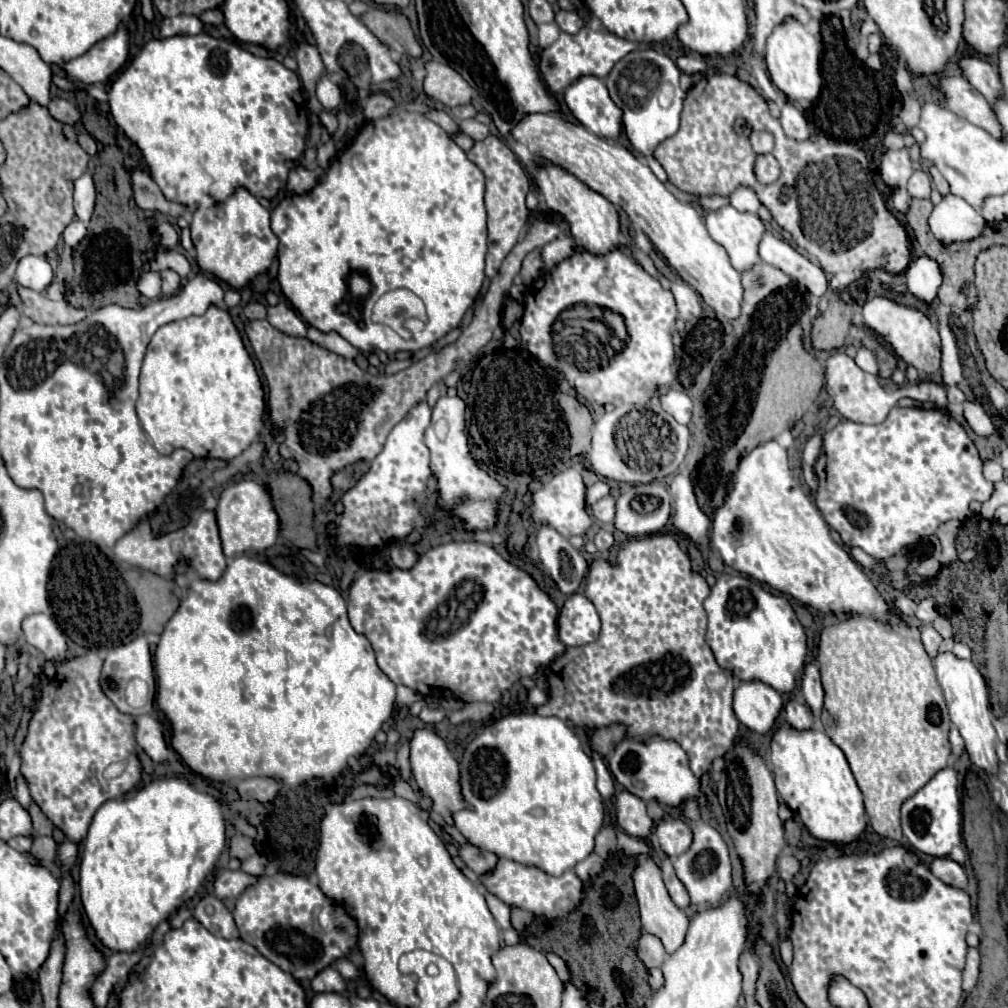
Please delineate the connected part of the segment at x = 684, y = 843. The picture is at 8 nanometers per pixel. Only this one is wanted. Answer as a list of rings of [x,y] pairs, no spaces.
[[[661,820],[655,824],[655,836],[659,840],[661,850],[669,858],[677,858],[681,852],[685,852],[693,840],[691,828],[683,820]]]

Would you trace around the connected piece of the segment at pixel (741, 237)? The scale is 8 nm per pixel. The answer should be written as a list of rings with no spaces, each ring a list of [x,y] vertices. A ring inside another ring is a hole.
[[[733,206],[709,212],[705,216],[707,232],[715,242],[719,242],[737,272],[747,272],[759,262],[757,244],[765,234],[765,226],[757,214],[739,212]]]

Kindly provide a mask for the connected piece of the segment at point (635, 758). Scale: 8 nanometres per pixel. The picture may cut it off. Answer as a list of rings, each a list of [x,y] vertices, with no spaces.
[[[653,736],[647,744],[641,744],[625,738],[609,756],[609,770],[625,790],[643,800],[657,800],[667,806],[679,806],[683,800],[695,796],[699,798],[699,806],[705,806],[705,796],[701,794],[697,776],[689,768],[687,754],[673,740]]]

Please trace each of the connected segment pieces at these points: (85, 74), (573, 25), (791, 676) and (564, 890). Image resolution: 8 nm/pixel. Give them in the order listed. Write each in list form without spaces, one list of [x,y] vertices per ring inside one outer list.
[[[121,24],[115,34],[97,42],[89,52],[63,64],[69,78],[83,84],[97,84],[109,80],[127,60],[127,30]]]
[[[559,10],[559,12],[555,14],[555,22],[557,22],[557,26],[559,26],[563,32],[567,32],[567,34],[575,34],[575,32],[579,32],[581,26],[583,26],[583,20],[579,18],[579,14],[577,14],[577,12],[567,12],[567,10]]]
[[[721,574],[705,600],[705,610],[709,618],[705,640],[721,668],[743,682],[757,680],[769,684],[779,694],[795,688],[797,674],[801,674],[805,666],[807,638],[785,596],[767,592],[747,576]]]
[[[499,858],[497,868],[493,868],[493,872],[485,872],[485,876],[479,876],[479,880],[487,892],[497,896],[505,904],[525,908],[533,912],[535,916],[545,916],[549,920],[567,916],[577,906],[577,902],[583,898],[583,884],[575,872],[569,870],[561,876],[551,876],[539,868],[523,866],[507,858]]]

